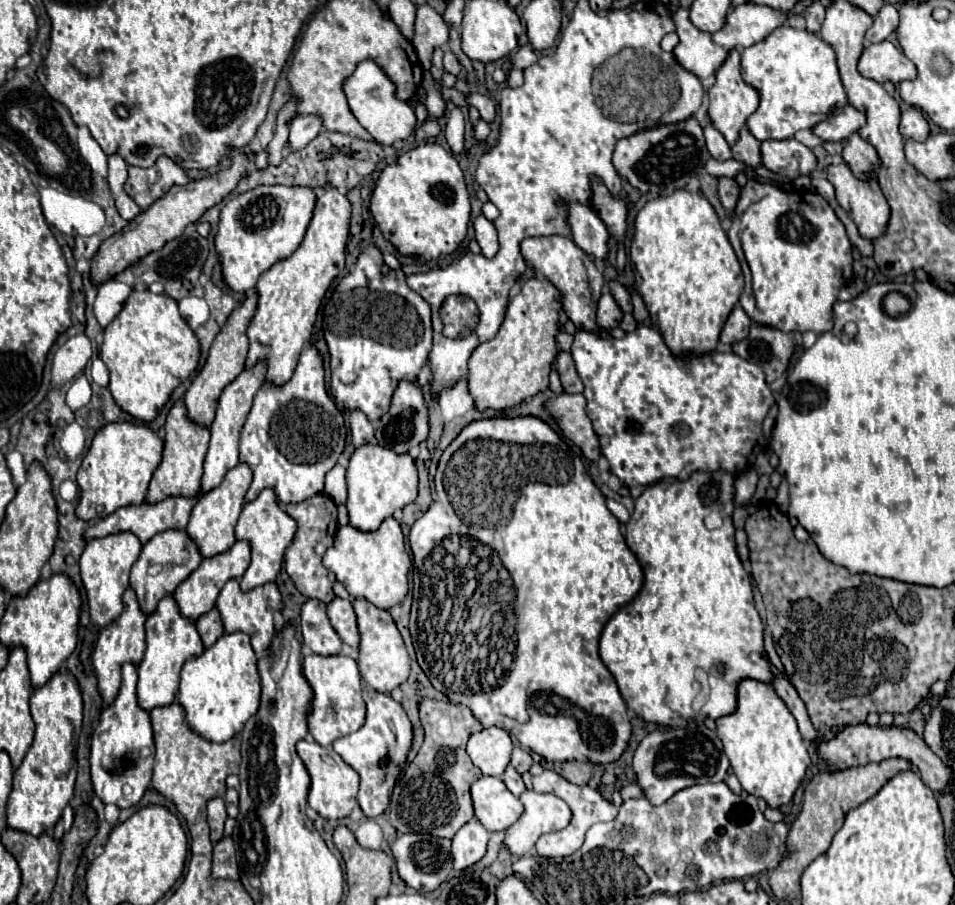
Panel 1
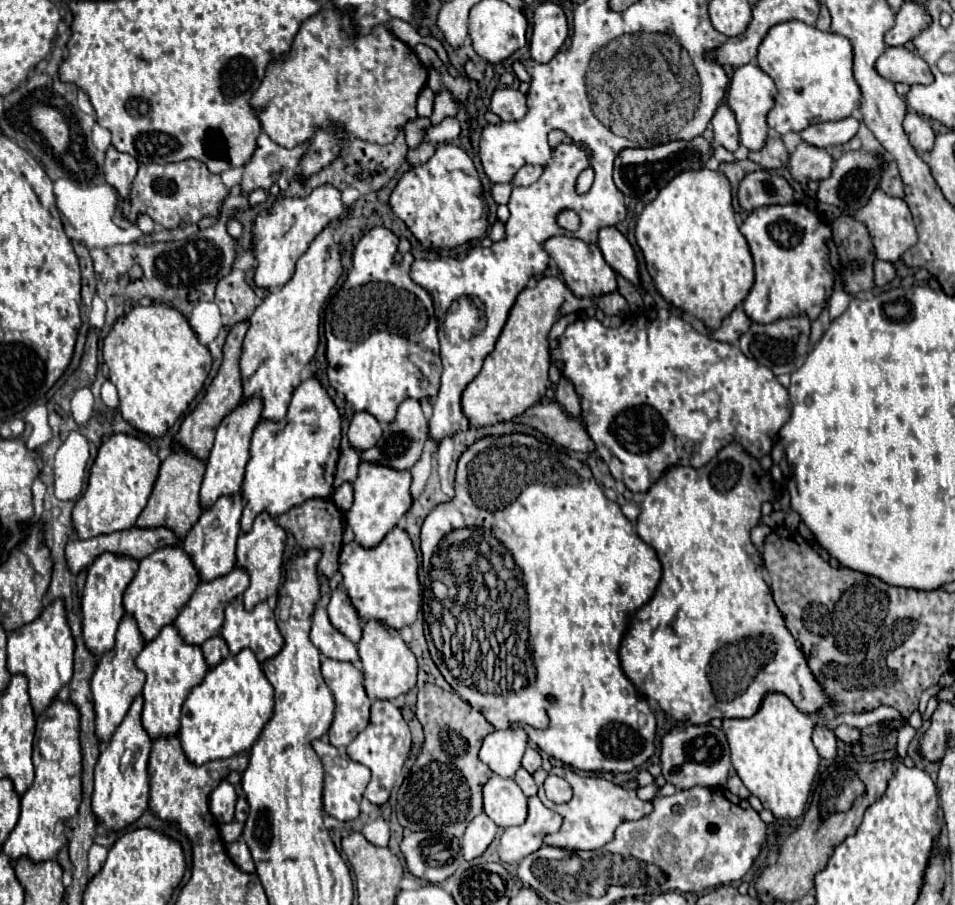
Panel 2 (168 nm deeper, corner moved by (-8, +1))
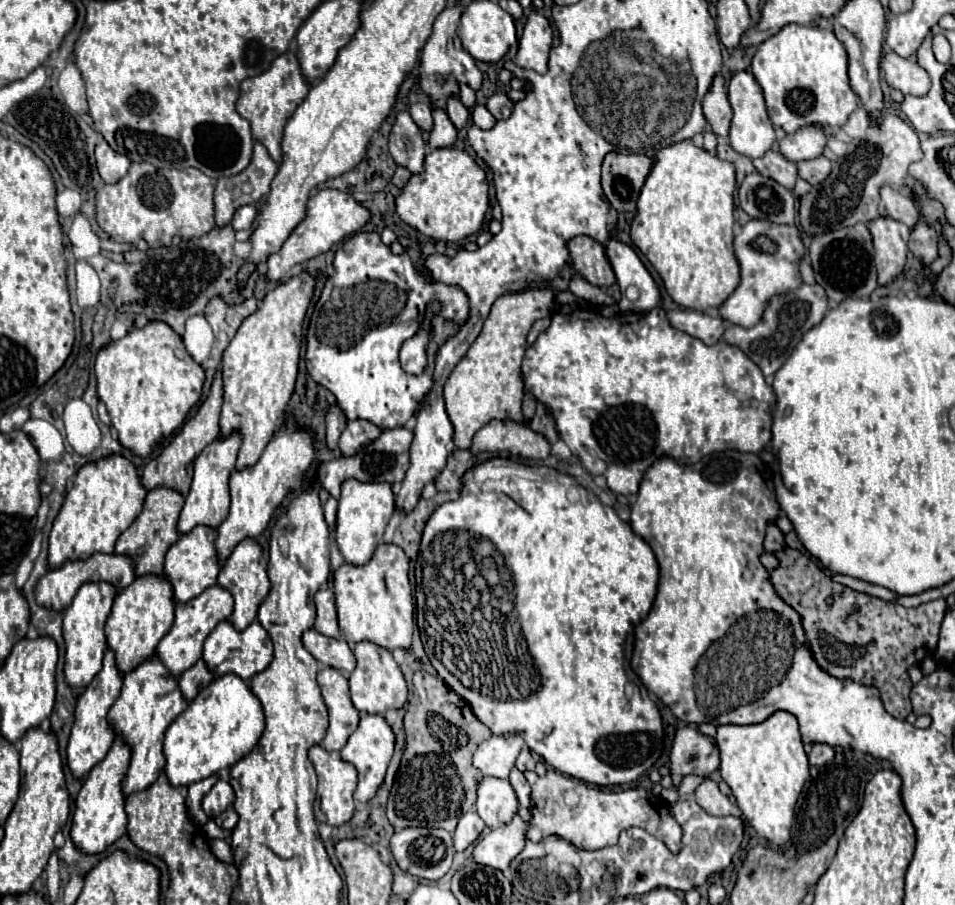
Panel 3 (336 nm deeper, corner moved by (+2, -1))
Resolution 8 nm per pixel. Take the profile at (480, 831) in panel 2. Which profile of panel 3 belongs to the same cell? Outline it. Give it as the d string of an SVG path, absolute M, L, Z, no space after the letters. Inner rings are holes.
M468 810L466 814L462 814L460 820L458 820L458 826L456 826L454 834L452 834L456 850L458 850L458 852L466 850L466 848L478 838L478 834L484 830L484 826L486 826L486 824L484 824L484 820L478 816L476 810Z

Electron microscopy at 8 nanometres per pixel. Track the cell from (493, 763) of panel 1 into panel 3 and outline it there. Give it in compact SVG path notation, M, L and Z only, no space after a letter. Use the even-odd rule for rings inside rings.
M518 734L490 736L478 746L474 754L474 766L480 768L484 776L508 778L522 746L524 746L524 740Z

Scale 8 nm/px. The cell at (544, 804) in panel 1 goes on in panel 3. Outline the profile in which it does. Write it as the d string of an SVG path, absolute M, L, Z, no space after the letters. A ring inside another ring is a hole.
M516 814L510 824L490 830L484 838L480 838L474 844L472 860L476 864L506 870L512 858L516 858L522 852L524 840L526 840L526 822L522 822L522 818Z

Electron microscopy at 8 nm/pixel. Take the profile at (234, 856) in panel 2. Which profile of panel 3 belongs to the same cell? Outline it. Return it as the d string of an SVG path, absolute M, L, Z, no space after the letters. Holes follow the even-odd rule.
M220 838L210 840L210 850L220 862L228 862L228 864L232 862L232 848L226 840L220 840Z

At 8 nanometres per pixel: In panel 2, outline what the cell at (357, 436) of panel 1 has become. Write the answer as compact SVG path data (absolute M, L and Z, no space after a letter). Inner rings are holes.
M368 412L354 414L350 428L348 428L348 440L356 450L364 452L368 448L374 448L376 442L380 440L380 436L382 436L380 424L372 414L368 414Z

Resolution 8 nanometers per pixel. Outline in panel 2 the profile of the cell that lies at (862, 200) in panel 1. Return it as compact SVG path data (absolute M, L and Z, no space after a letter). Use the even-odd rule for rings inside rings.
M876 188L870 196L870 200L858 208L858 210L848 210L848 214L862 222L872 238L872 244L874 244L874 250L876 250L876 256L880 260L886 260L886 262L896 262L910 246L916 244L916 228L914 228L914 222L912 222L912 214L906 206L906 202L902 198L894 198L894 196L888 196L884 194L880 188Z

